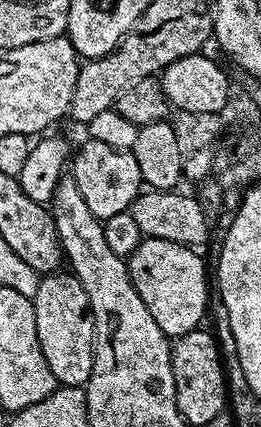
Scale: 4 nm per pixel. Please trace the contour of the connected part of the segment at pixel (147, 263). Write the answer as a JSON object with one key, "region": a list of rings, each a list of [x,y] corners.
{"region":[[[145,238],[137,245],[137,249],[127,257],[129,265],[129,277],[147,310],[151,310],[151,318],[159,322],[159,330],[163,330],[165,335],[170,338],[176,338],[196,332],[202,327],[201,319],[206,319],[207,305],[211,284],[205,281],[205,264],[196,256],[192,247],[175,242],[167,242],[163,238]]]}

